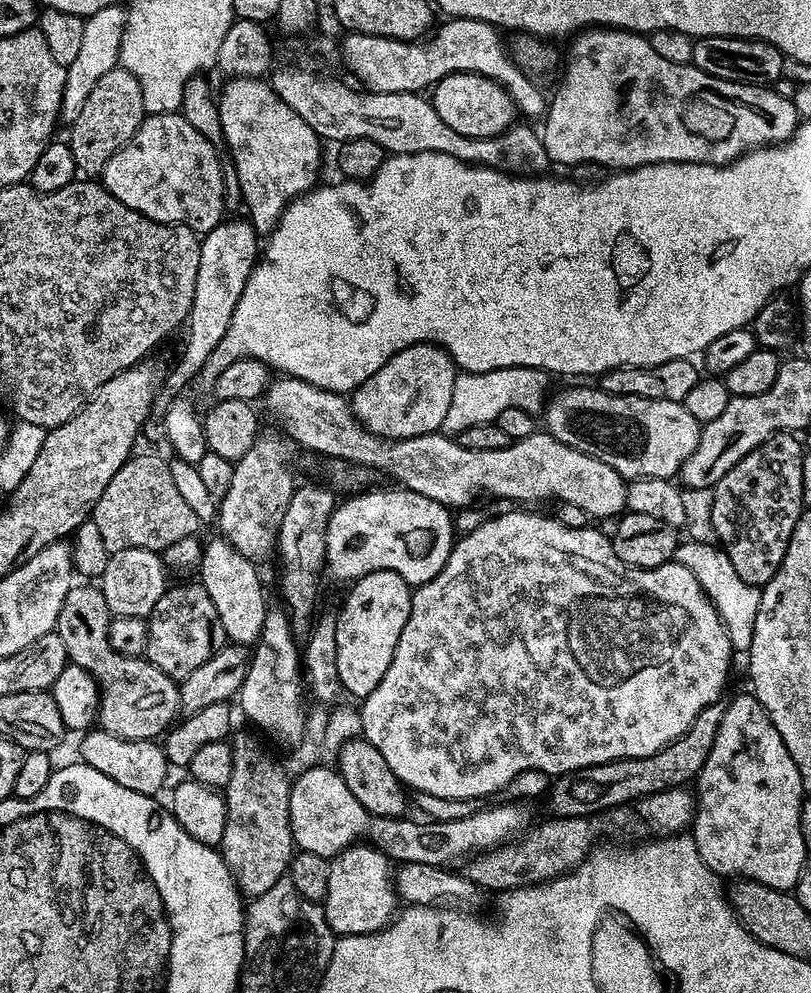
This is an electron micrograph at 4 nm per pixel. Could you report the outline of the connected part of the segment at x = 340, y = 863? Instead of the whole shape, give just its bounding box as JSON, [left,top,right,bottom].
[322,842,397,936]

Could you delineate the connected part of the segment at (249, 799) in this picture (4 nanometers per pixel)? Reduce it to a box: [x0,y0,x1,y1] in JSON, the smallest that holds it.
[218,731,294,898]

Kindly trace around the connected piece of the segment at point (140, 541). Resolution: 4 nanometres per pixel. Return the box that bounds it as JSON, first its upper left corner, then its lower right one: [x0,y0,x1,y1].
[90,453,202,554]

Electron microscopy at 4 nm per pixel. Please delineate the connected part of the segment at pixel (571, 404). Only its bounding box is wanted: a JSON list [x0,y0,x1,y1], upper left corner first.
[542,386,701,481]

